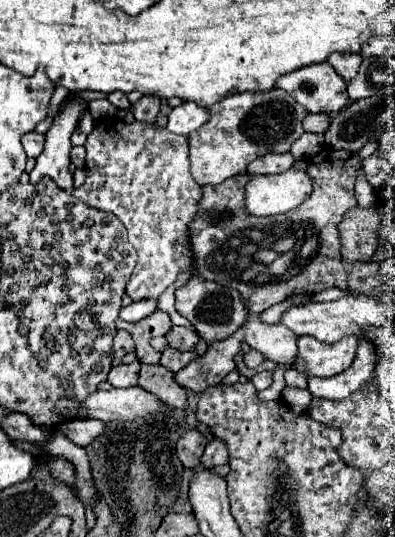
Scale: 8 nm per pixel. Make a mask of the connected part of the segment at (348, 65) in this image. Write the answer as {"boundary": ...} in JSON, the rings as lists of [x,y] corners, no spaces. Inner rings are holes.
{"boundary":[[[335,52],[335,54],[331,54],[329,58],[327,58],[327,62],[339,72],[339,76],[345,80],[345,82],[349,82],[349,80],[353,80],[353,76],[357,74],[357,70],[359,70],[359,66],[361,66],[361,54],[349,54],[349,52]]]}

